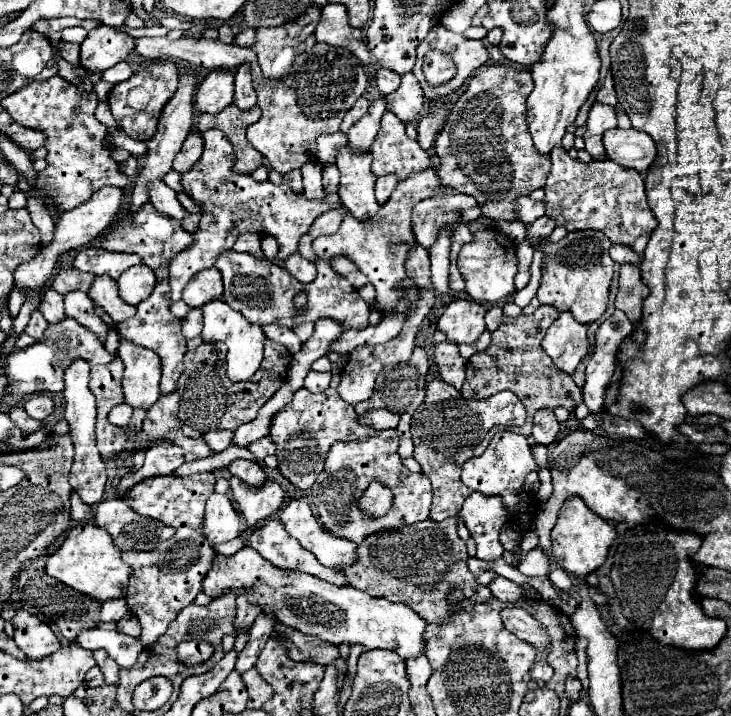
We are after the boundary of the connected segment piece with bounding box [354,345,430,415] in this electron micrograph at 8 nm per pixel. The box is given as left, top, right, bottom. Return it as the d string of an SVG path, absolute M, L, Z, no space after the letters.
M416 345L414 347L414 353L408 361L404 363L396 363L396 365L388 365L380 371L378 379L376 379L376 387L374 387L374 393L368 401L362 401L358 403L354 409L358 415L366 413L366 411L372 411L372 409L388 409L392 413L414 413L416 407L424 401L424 391L414 391L414 387L418 389L424 389L426 387L426 373L428 373L428 367L430 367L430 361L428 361L428 355L426 351L422 349L422 345Z

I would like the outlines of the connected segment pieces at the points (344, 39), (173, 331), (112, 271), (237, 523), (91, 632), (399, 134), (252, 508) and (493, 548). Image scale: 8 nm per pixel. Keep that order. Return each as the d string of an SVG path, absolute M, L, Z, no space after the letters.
M332 3L324 5L322 19L320 19L314 35L316 35L316 41L320 41L320 43L350 49L362 63L368 63L368 59L370 59L370 53L364 43L364 33L362 33L362 29L350 27L344 5L332 5Z
M122 321L118 323L118 333L132 341L132 343L142 343L142 347L152 349L160 361L162 361L162 379L160 379L160 393L168 395L176 389L176 381L182 375L182 359L186 355L186 339L182 337L182 323L180 321Z
M84 247L72 267L84 273L92 275L110 275L112 279L118 279L120 273L124 273L128 267L138 265L140 257L138 255L128 255L128 253L110 253L102 247Z
M210 495L206 501L202 535L210 541L210 545L218 545L224 541L232 541L240 535L242 517L236 513L228 495Z
M88 629L76 637L76 645L82 649L104 649L120 667L132 667L142 653L142 643L136 637L122 635L118 631Z
M390 111L381 118L381 127L375 137L370 154L373 161L371 170L376 177L394 173L398 179L408 179L412 171L426 171L432 167L430 155L420 149L418 141L406 135L404 123Z
M230 477L230 489L248 529L256 529L260 521L270 519L284 503L284 491L274 481L266 481L264 487L246 487L240 479Z
M470 495L458 517L464 519L472 539L476 541L478 559L494 561L502 557L504 549L498 543L498 533L502 525L508 521L508 511L504 511L500 495Z

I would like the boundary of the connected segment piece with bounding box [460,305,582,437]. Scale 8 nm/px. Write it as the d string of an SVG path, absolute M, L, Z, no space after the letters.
M540 305L532 315L520 315L514 323L502 323L492 333L492 343L486 351L472 355L466 363L466 381L462 385L464 399L486 399L498 391L512 391L526 407L526 423L522 427L514 427L518 435L530 437L532 433L532 417L538 409L554 409L558 405L574 411L582 403L582 389L576 387L570 375L556 369L552 359L540 347L544 331L556 321L558 309L550 305Z

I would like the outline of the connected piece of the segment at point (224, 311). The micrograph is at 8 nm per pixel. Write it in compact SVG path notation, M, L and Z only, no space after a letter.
M214 299L202 307L204 341L220 341L228 347L228 377L232 381L248 381L258 371L263 360L263 347L266 337L260 327L248 323L238 311L234 311L226 301Z

